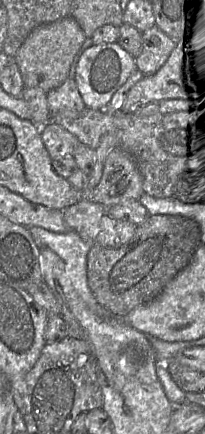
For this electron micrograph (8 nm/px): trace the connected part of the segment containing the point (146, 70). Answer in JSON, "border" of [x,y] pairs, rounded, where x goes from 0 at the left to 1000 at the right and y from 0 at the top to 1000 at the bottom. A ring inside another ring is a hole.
{"border":[[[761,55],[688,78],[698,108],[659,145],[702,175],[737,175],[810,145],[854,97]]]}

